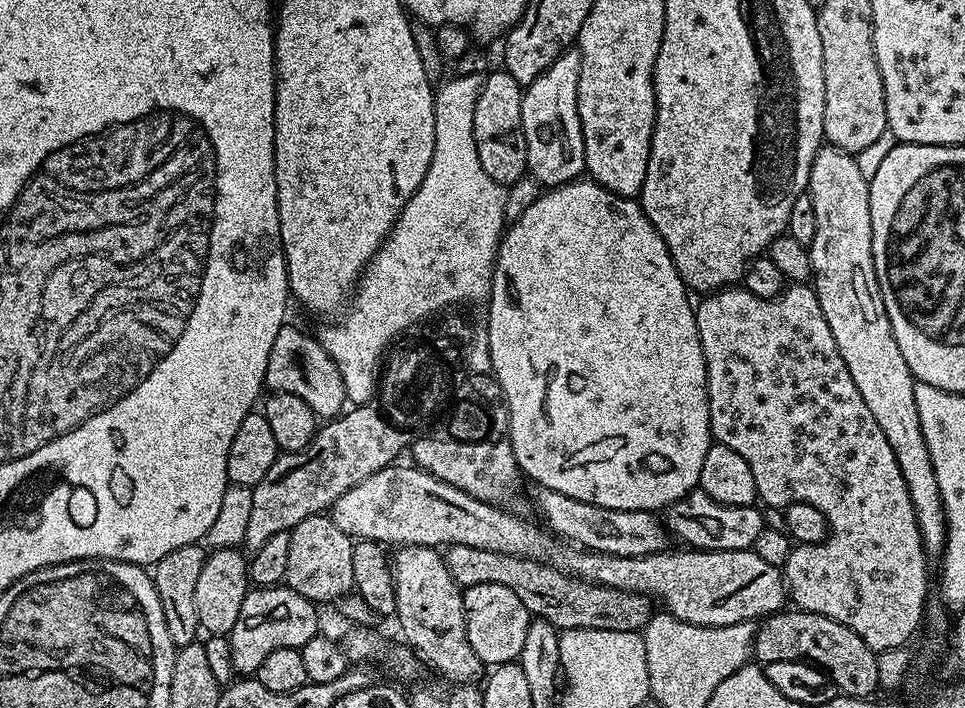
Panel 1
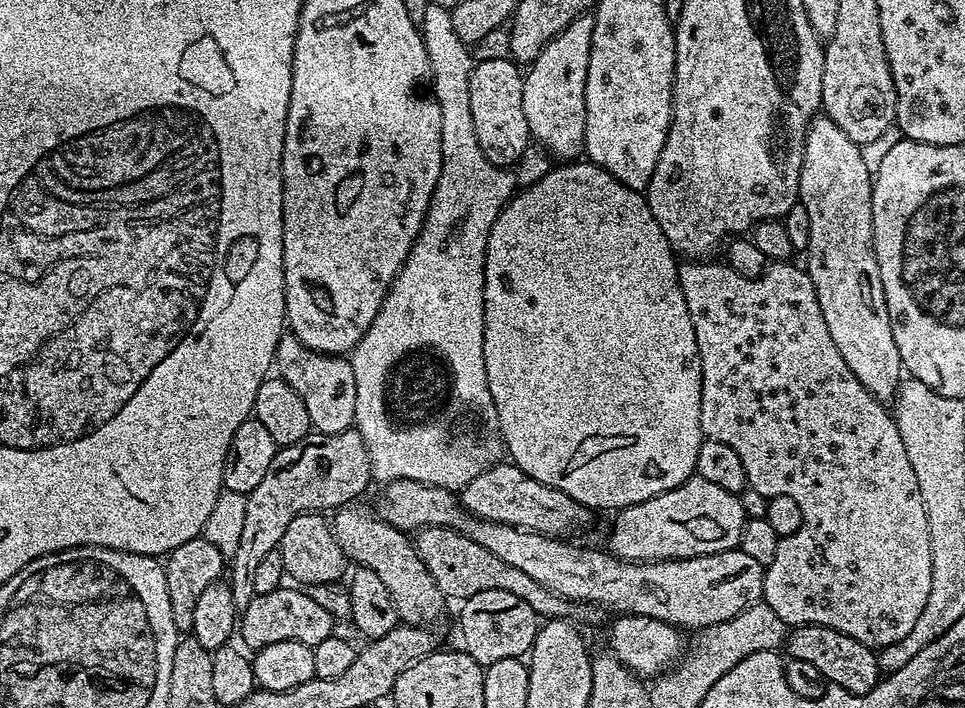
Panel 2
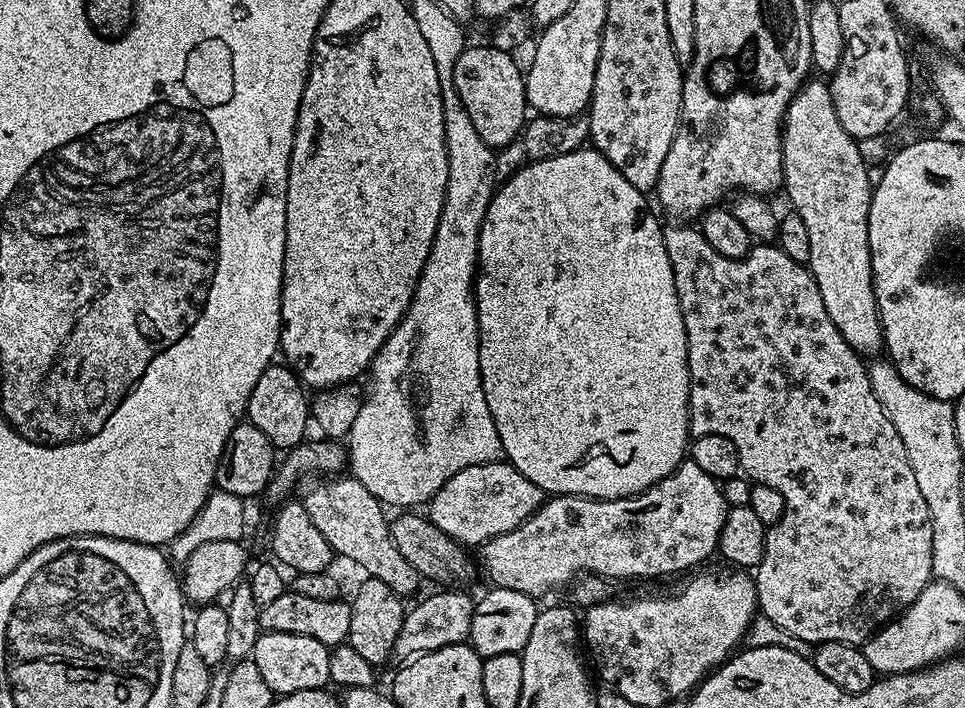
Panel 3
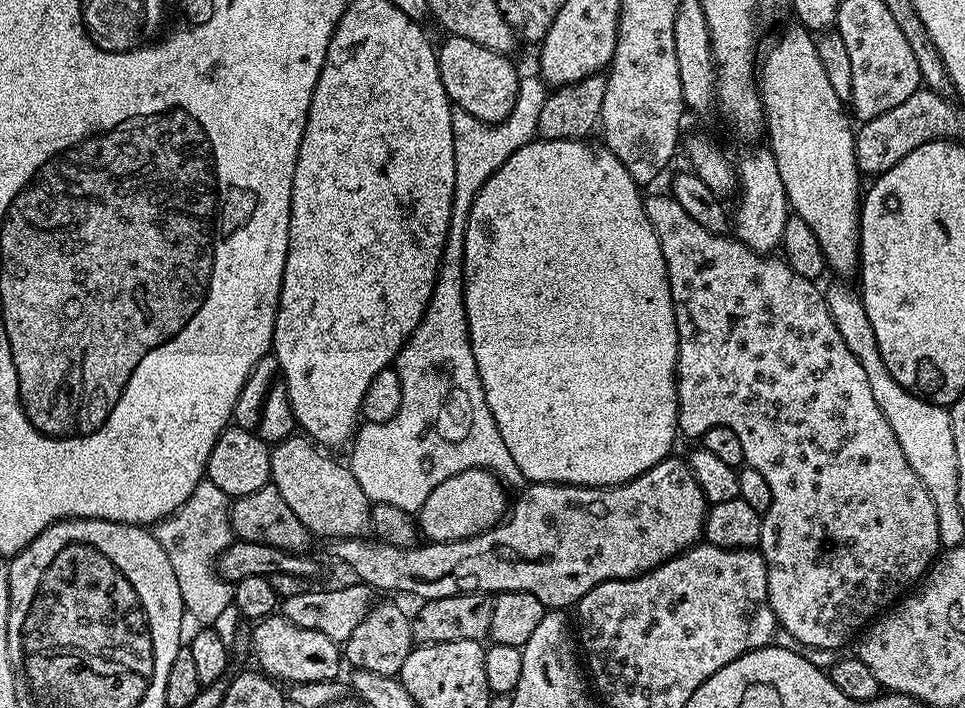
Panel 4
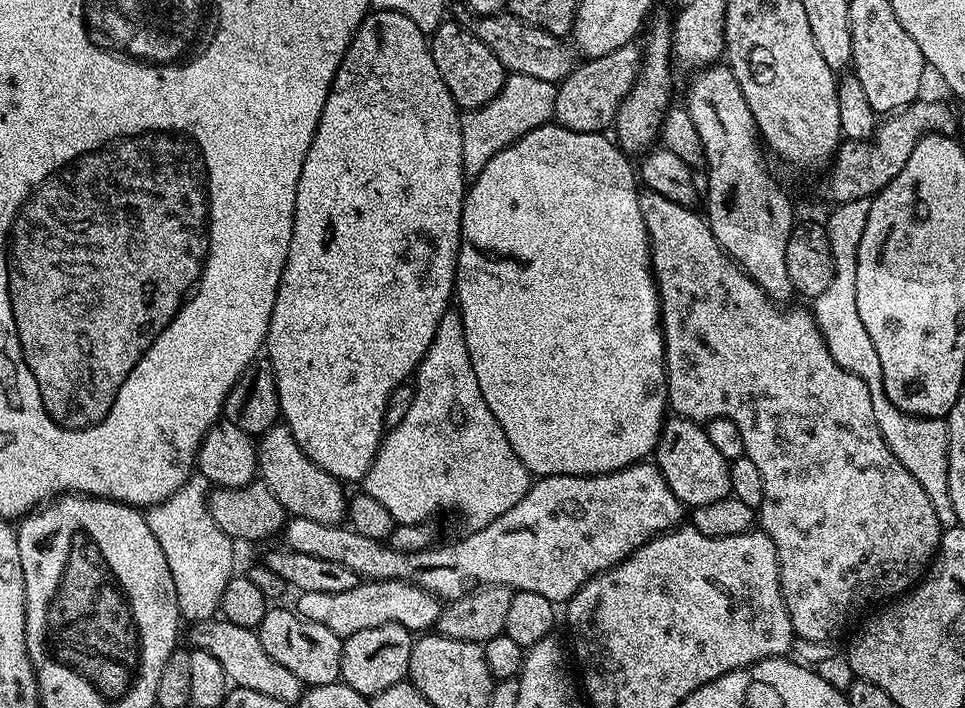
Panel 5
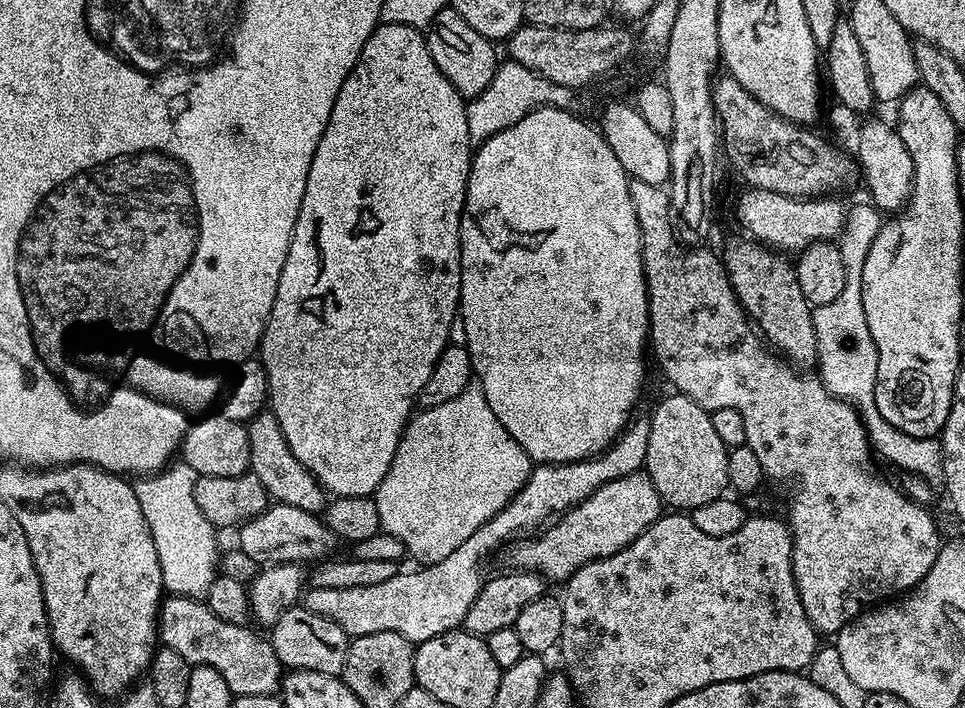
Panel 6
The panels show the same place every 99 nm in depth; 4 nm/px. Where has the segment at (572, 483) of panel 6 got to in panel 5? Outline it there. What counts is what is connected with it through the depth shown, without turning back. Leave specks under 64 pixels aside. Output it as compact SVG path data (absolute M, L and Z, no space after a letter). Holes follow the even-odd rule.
M364 580L354 586L354 590L345 590L342 594L301 592L295 598L294 611L301 618L324 624L326 630L334 630L334 634L342 638L358 634L358 630L370 630L370 626L382 626L386 622L406 626L413 634L424 634L435 625L442 607L437 597L408 580Z

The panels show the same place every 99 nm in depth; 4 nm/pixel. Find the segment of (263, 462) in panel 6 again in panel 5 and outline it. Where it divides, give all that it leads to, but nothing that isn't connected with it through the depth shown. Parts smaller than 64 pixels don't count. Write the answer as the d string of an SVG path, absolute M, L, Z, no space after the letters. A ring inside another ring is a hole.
M277 422L259 437L256 446L256 467L259 479L282 502L289 517L310 518L310 522L340 524L348 511L349 497L344 496L345 485L317 466L294 442L288 425Z

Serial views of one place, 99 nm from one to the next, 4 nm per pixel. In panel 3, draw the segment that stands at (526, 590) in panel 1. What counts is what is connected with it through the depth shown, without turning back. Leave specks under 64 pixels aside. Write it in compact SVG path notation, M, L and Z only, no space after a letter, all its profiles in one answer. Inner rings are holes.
M404 510L399 513L397 520L391 521L392 541L398 546L398 554L414 566L425 581L437 580L440 586L468 586L472 579L478 576L478 564L475 559L468 557L469 549L450 538L450 534L442 534L438 526L429 520L427 515L416 510Z

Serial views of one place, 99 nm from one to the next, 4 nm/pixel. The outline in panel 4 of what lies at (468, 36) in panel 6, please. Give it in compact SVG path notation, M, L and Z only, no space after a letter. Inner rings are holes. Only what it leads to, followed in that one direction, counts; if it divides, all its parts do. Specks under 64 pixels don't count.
M449 35L447 39L444 45L439 45L436 61L449 100L456 108L474 114L474 118L487 124L501 124L507 120L516 105L521 78L521 73L508 61L511 59L503 52L486 50L486 46L470 42L470 38Z

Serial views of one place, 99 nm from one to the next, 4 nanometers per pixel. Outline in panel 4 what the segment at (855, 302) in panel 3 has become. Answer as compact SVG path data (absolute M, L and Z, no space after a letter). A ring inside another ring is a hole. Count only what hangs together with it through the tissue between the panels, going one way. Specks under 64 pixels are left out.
M795 26L796 28L788 28L785 30L784 33L781 34L780 37L776 40L776 45L773 46L772 49L769 50L768 53L763 53L762 56L762 63L759 65L758 68L758 87L760 89L760 99L764 106L764 120L766 121L766 132L768 128L768 141L766 141L767 147L772 151L774 154L774 162L778 166L778 174L782 174L782 186L786 186L786 194L788 195L788 203L790 205L791 211L802 218L802 222L806 222L810 226L810 230L814 230L814 234L818 237L818 246L822 246L822 254L824 255L824 263L827 265L829 269L832 268L834 271L837 272L840 276L848 276L857 271L858 265L860 263L860 206L862 203L862 187L860 188L860 179L862 179L862 174L860 170L856 166L856 155L854 154L854 146L856 145L856 137L854 135L854 124L853 121L850 119L849 113L846 111L846 104L845 101L842 101L838 98L838 94L834 94L834 90L830 86L830 81L826 78L826 70L822 70L822 62L818 59L818 50L816 49L816 42L813 36L813 33L809 32L807 28L803 26Z

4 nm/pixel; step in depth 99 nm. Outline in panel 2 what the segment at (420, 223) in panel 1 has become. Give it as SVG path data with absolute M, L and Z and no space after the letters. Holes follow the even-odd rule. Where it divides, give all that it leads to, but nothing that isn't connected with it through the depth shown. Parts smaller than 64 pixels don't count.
M429 2L419 29L432 67L432 95L436 97L442 110L442 174L438 178L438 186L432 195L422 230L406 262L400 267L400 272L386 294L374 322L368 327L366 334L362 334L362 338L350 353L357 387L354 428L365 440L373 481L413 480L459 493L480 473L481 465L467 460L468 452L460 445L463 443L459 439L449 438L441 428L429 428L426 425L414 428L412 432L400 432L389 427L383 410L388 376L404 357L437 349L443 353L441 359L451 361L455 366L456 393L459 393L459 398L476 401L481 396L484 385L484 370L480 367L480 359L484 356L486 246L498 214L512 199L518 185L515 171L494 166L494 162L490 162L490 158L482 154L482 146L478 146L478 138L474 134L474 117L470 114L470 74L474 61L469 45L464 44L458 34L454 34L454 22L450 22L449 9Z

